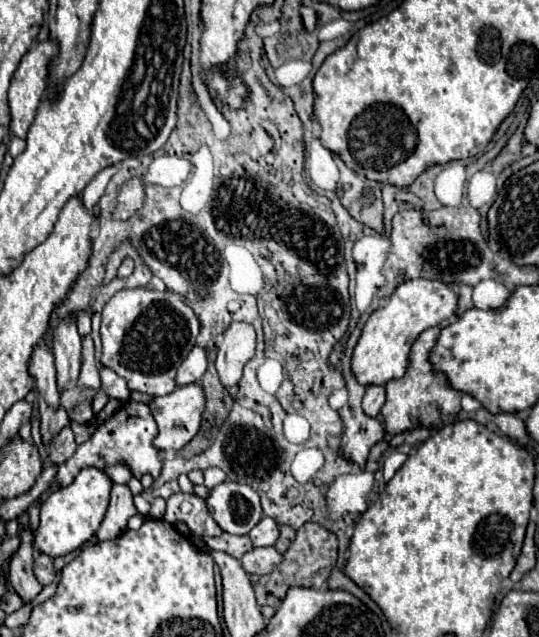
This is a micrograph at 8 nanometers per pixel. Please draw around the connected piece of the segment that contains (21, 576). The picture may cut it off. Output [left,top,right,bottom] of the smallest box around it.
[10,529,42,603]

